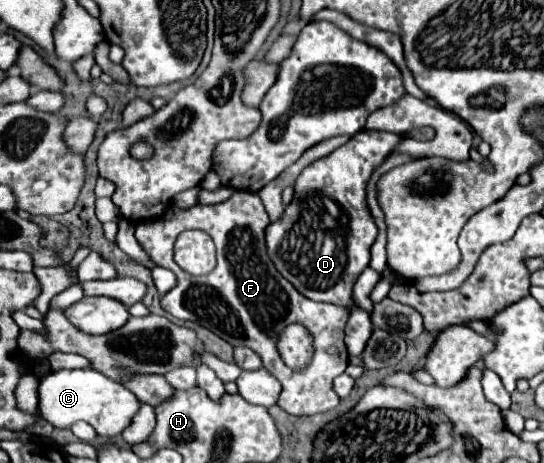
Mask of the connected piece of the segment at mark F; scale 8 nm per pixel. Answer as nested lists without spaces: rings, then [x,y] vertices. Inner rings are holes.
[[[235,191],[227,201],[217,203],[217,205],[193,205],[189,209],[179,209],[177,205],[171,205],[165,209],[165,213],[161,217],[155,219],[145,219],[145,221],[137,221],[135,223],[135,239],[139,241],[139,245],[143,247],[143,251],[151,257],[153,263],[169,269],[175,273],[177,277],[177,285],[161,295],[161,307],[171,313],[173,317],[181,319],[181,321],[195,321],[203,327],[207,327],[209,331],[213,331],[215,335],[223,337],[227,343],[231,343],[233,347],[249,347],[253,349],[261,361],[263,367],[279,379],[281,383],[281,395],[277,405],[287,411],[289,415],[301,417],[301,415],[315,415],[315,413],[325,413],[329,409],[335,409],[339,405],[339,397],[333,391],[333,379],[337,375],[341,375],[347,367],[347,349],[343,343],[343,331],[347,325],[347,317],[349,317],[349,309],[347,307],[339,307],[335,303],[325,303],[325,301],[311,301],[307,297],[303,297],[285,277],[277,277],[277,269],[273,267],[271,259],[267,257],[265,251],[265,239],[263,239],[263,231],[269,223],[269,215],[259,199],[257,193],[251,191]],[[185,229],[201,229],[207,235],[211,235],[215,247],[217,247],[217,267],[201,277],[193,277],[189,273],[185,273],[183,269],[179,269],[179,265],[173,261],[173,243],[177,239],[177,235]],[[293,323],[301,323],[313,337],[313,357],[309,361],[309,365],[305,369],[291,369],[289,365],[283,363],[279,351],[277,351],[277,341],[279,341],[279,333]]]

